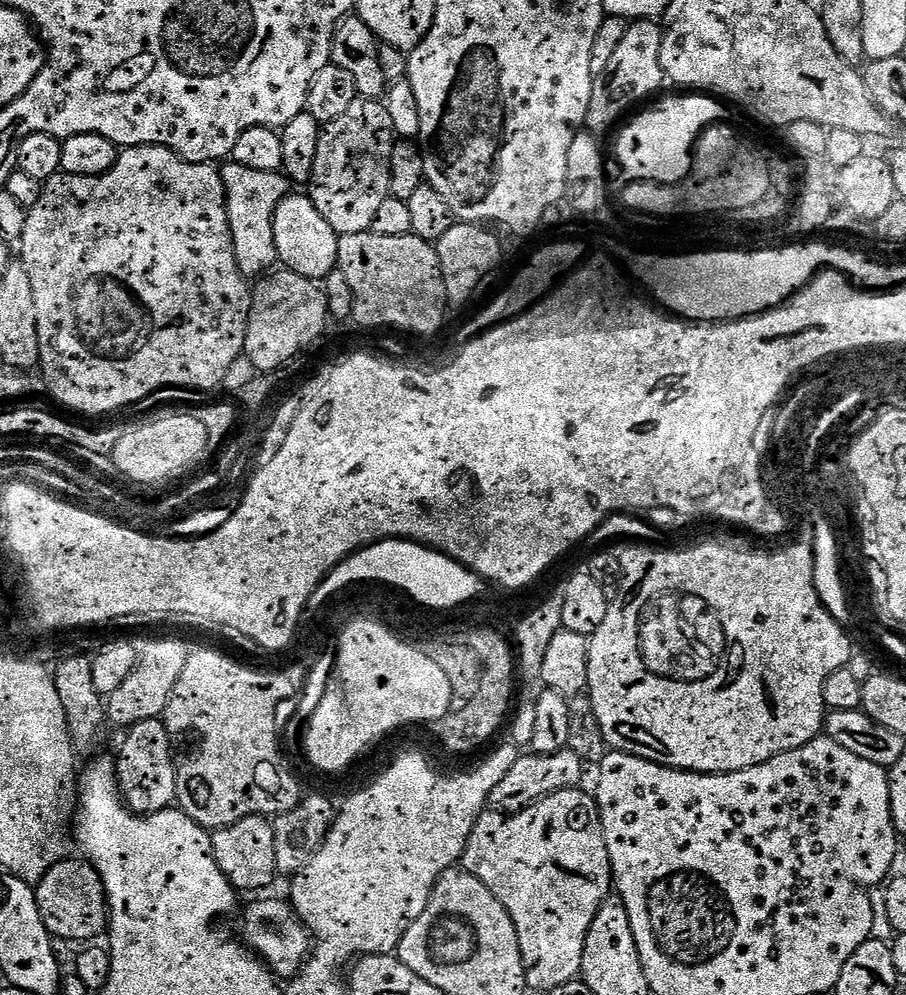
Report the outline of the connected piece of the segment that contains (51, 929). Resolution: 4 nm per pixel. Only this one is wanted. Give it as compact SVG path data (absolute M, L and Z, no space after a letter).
M65 858L63 860L59 860L55 866L53 866L50 870L46 870L46 874L40 879L40 883L35 885L36 889L36 901L38 902L38 914L42 914L42 922L46 926L46 930L54 937L57 941L60 940L90 940L86 942L92 942L95 936L103 937L105 933L108 932L108 894L104 889L104 882L100 875L98 874L98 870L94 867L91 862L87 859L79 858L80 860L72 860L73 858Z

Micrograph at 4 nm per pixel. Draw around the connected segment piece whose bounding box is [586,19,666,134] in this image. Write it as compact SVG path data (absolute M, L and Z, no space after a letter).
M655 19L634 20L629 23L626 35L618 45L614 58L610 58L610 66L606 66L602 79L593 79L590 110L586 121L587 131L601 134L600 132L606 131L631 104L646 99L651 92L658 91L666 84L664 68L660 65L663 41L663 27Z

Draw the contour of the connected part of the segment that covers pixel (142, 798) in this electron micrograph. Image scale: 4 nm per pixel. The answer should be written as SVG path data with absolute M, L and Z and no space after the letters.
M163 719L147 720L138 722L133 728L127 729L123 733L124 741L120 744L120 757L115 757L116 781L120 783L120 794L124 797L125 804L133 812L149 816L152 812L161 812L173 807L177 803L176 791L178 790L178 756L172 753L173 733L169 732L167 724Z

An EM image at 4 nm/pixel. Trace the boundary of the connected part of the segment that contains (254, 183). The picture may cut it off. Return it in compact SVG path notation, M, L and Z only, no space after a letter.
M235 162L225 163L220 168L220 177L228 192L228 217L238 266L246 277L263 277L278 264L274 246L274 214L278 202L290 195L290 181L283 171L250 170L250 166Z

